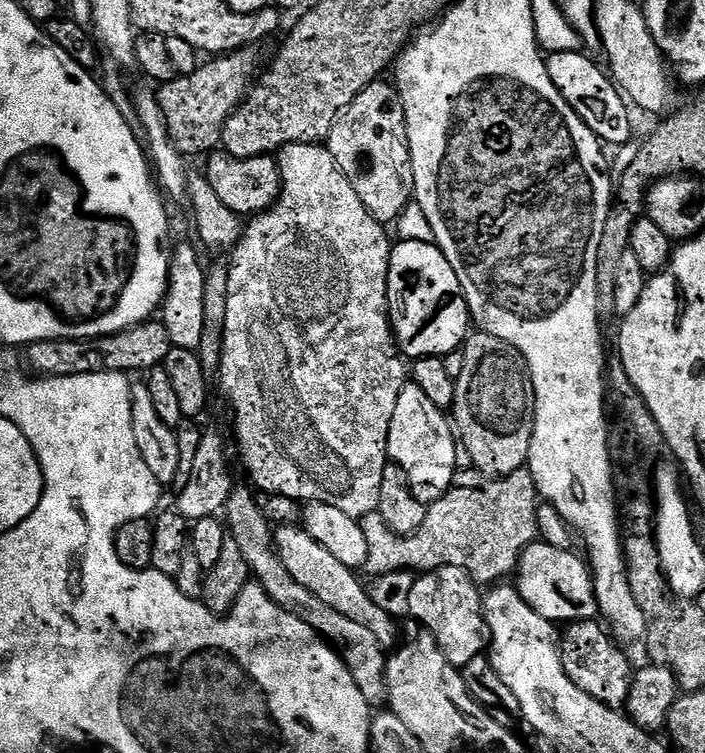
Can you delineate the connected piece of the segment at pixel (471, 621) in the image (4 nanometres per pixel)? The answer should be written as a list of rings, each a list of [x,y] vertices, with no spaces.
[[[442,564],[439,568],[425,571],[412,584],[412,589],[406,592],[406,608],[414,619],[420,623],[421,629],[427,630],[434,639],[440,643],[440,647],[448,655],[448,661],[457,666],[469,664],[474,658],[478,658],[486,648],[486,629],[484,626],[484,614],[482,611],[482,592],[472,576],[465,568],[457,564]]]

